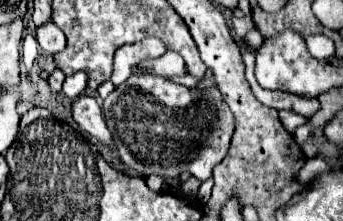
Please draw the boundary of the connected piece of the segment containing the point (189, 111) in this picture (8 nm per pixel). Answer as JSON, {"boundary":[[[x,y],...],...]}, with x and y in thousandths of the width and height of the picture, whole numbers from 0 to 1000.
{"boundary":[[[394,326],[359,380],[347,380],[300,452],[300,525],[312,579],[324,588],[353,733],[411,796],[458,787],[481,814],[534,778],[551,778],[580,814],[615,805],[615,769],[662,706],[668,643],[685,588],[679,516],[668,507],[668,480],[656,471],[633,398],[539,398],[528,380],[499,371],[481,344],[434,326]]]}

